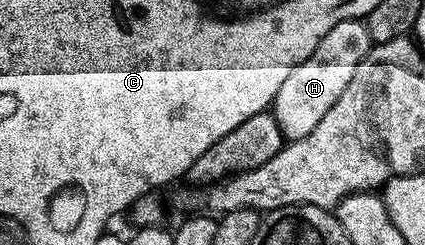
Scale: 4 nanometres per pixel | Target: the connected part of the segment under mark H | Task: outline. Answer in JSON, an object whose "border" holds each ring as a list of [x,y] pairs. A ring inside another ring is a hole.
{"border":[[[344,20],[321,39],[317,49],[302,64],[287,74],[271,105],[277,128],[286,141],[307,138],[307,134],[319,126],[323,114],[327,114],[327,110],[339,100],[339,94],[347,88],[355,66],[369,53],[370,47],[371,41],[364,23],[361,20]]]}

